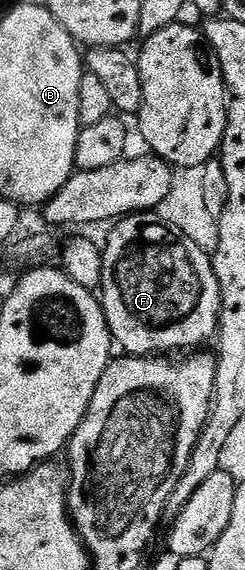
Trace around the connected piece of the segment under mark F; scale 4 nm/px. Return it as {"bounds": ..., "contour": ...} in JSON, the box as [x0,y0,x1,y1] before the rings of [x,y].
{"bounds":[100,212,222,356],"contour":[[[138,212],[121,219],[107,236],[106,246],[104,242],[100,301],[110,337],[130,356],[162,356],[170,352],[166,350],[189,351],[205,347],[202,345],[217,335],[218,313],[222,311],[220,284],[214,275],[211,255],[199,253],[197,262],[196,250],[183,232],[150,217],[149,213]]]}

